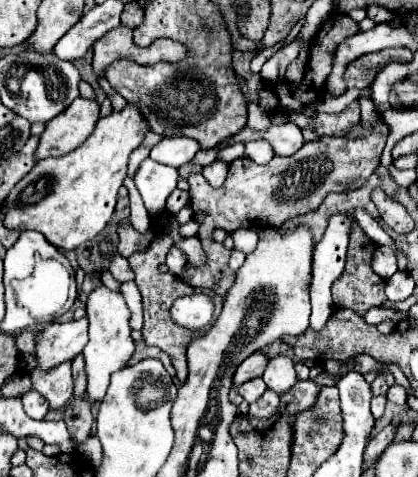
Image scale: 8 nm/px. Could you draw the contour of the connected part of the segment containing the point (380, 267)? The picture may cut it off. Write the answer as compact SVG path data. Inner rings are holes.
M376 245L374 253L372 253L372 269L382 279L390 279L398 271L394 251L390 247L386 247L386 245Z

